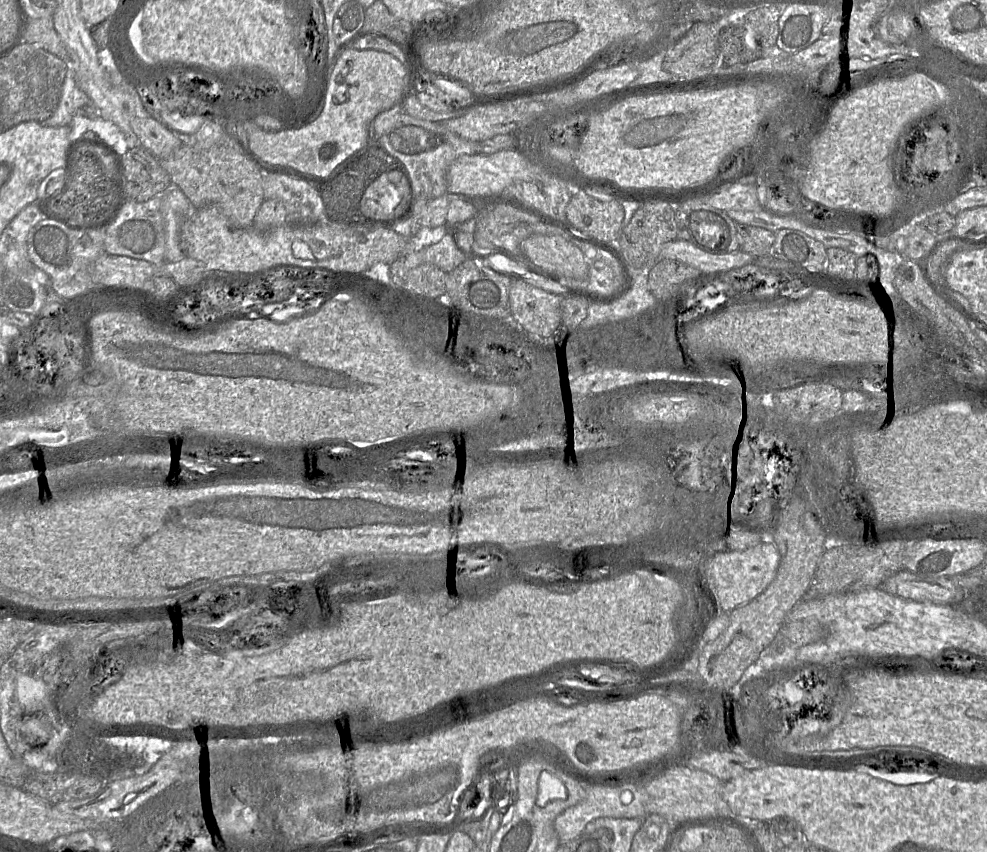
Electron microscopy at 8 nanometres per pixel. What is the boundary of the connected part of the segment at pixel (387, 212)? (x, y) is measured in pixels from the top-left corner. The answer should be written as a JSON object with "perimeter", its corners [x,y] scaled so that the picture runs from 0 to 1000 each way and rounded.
{"perimeter":[[[388,174],[372,177],[342,210],[323,222],[333,259],[391,261],[409,252],[419,230],[408,192]]]}

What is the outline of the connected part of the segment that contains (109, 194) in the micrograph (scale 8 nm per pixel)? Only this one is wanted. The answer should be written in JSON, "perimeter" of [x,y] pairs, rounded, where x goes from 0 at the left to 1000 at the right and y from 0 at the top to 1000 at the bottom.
{"perimeter":[[[84,169],[70,177],[68,208],[64,221],[41,238],[50,256],[56,256],[72,266],[86,269],[93,264],[107,264],[123,243],[124,194],[117,181],[92,169]]]}

